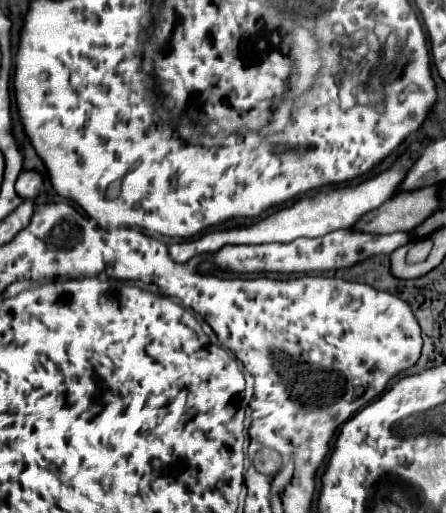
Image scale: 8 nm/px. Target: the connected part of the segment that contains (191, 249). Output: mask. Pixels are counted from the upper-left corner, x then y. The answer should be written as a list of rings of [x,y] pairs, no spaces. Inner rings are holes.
[[[412,148],[406,156],[402,156],[390,170],[376,174],[356,186],[344,186],[338,190],[323,190],[312,196],[312,198],[304,198],[288,208],[276,210],[272,216],[268,216],[266,220],[260,220],[252,226],[242,226],[242,228],[232,228],[232,230],[222,230],[222,232],[206,232],[198,238],[194,238],[192,242],[174,242],[168,246],[170,258],[178,264],[184,264],[188,260],[192,260],[194,256],[200,254],[214,254],[224,246],[236,246],[236,244],[266,244],[266,242],[292,242],[300,236],[306,238],[318,238],[324,234],[330,234],[334,230],[342,230],[342,228],[350,228],[356,224],[356,220],[360,220],[364,214],[368,214],[368,210],[376,210],[376,206],[382,206],[392,194],[396,192],[396,186],[404,180],[406,170],[412,166],[412,162],[416,160],[418,148]]]

